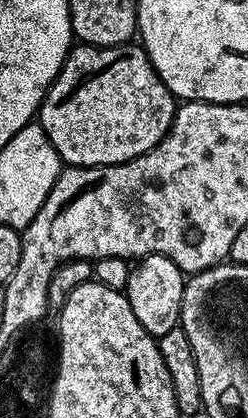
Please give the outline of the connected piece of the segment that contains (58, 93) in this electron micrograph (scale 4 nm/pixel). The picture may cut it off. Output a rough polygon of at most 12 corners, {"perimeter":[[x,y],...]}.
{"perimeter":[[139,43],[68,49],[38,123],[65,165],[158,146],[177,97]]}

